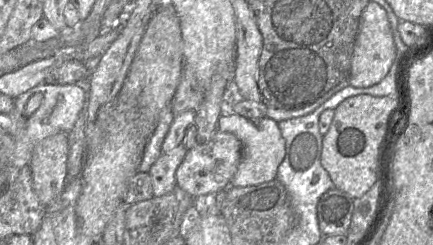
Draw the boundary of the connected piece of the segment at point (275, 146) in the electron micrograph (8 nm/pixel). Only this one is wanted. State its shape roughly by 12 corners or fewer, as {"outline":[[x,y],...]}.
{"outline":[[223,114],[218,131],[242,143],[231,187],[277,178],[285,158],[278,122]]}

